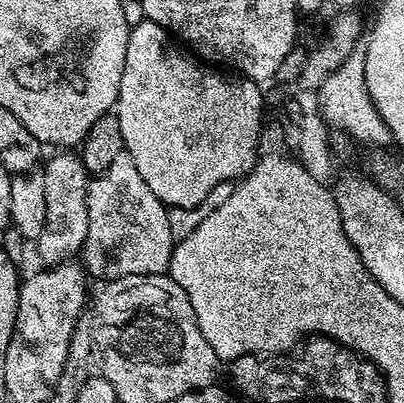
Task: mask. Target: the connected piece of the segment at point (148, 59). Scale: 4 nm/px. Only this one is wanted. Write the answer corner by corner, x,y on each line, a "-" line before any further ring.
141,19
138,25
136,22
130,28
115,112
119,131
123,131
124,152
135,159
135,167
139,167
139,175
143,175
147,187
155,191
166,207
193,209
200,201
208,199
209,192
220,181
236,182
257,164
265,101
261,98
262,86
258,82
244,75
224,77
188,52
180,53
172,43
169,30
148,19

